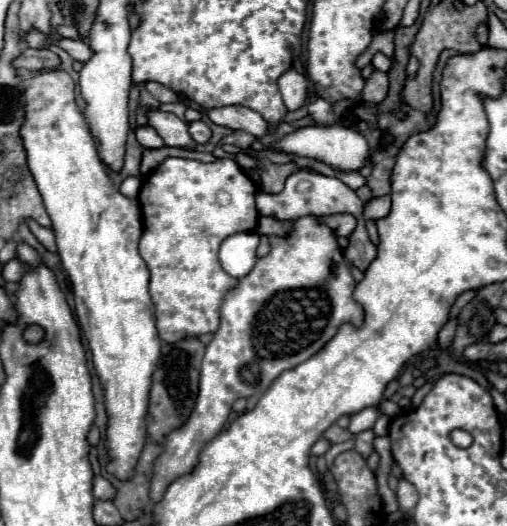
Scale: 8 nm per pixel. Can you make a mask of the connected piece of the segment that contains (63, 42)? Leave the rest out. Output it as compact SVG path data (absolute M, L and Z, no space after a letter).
M55 39L55 43L57 43L61 49L65 49L73 59L77 59L77 61L81 61L81 63L85 63L85 61L91 57L91 49L89 49L89 45L83 43L83 41L75 41L75 39Z

